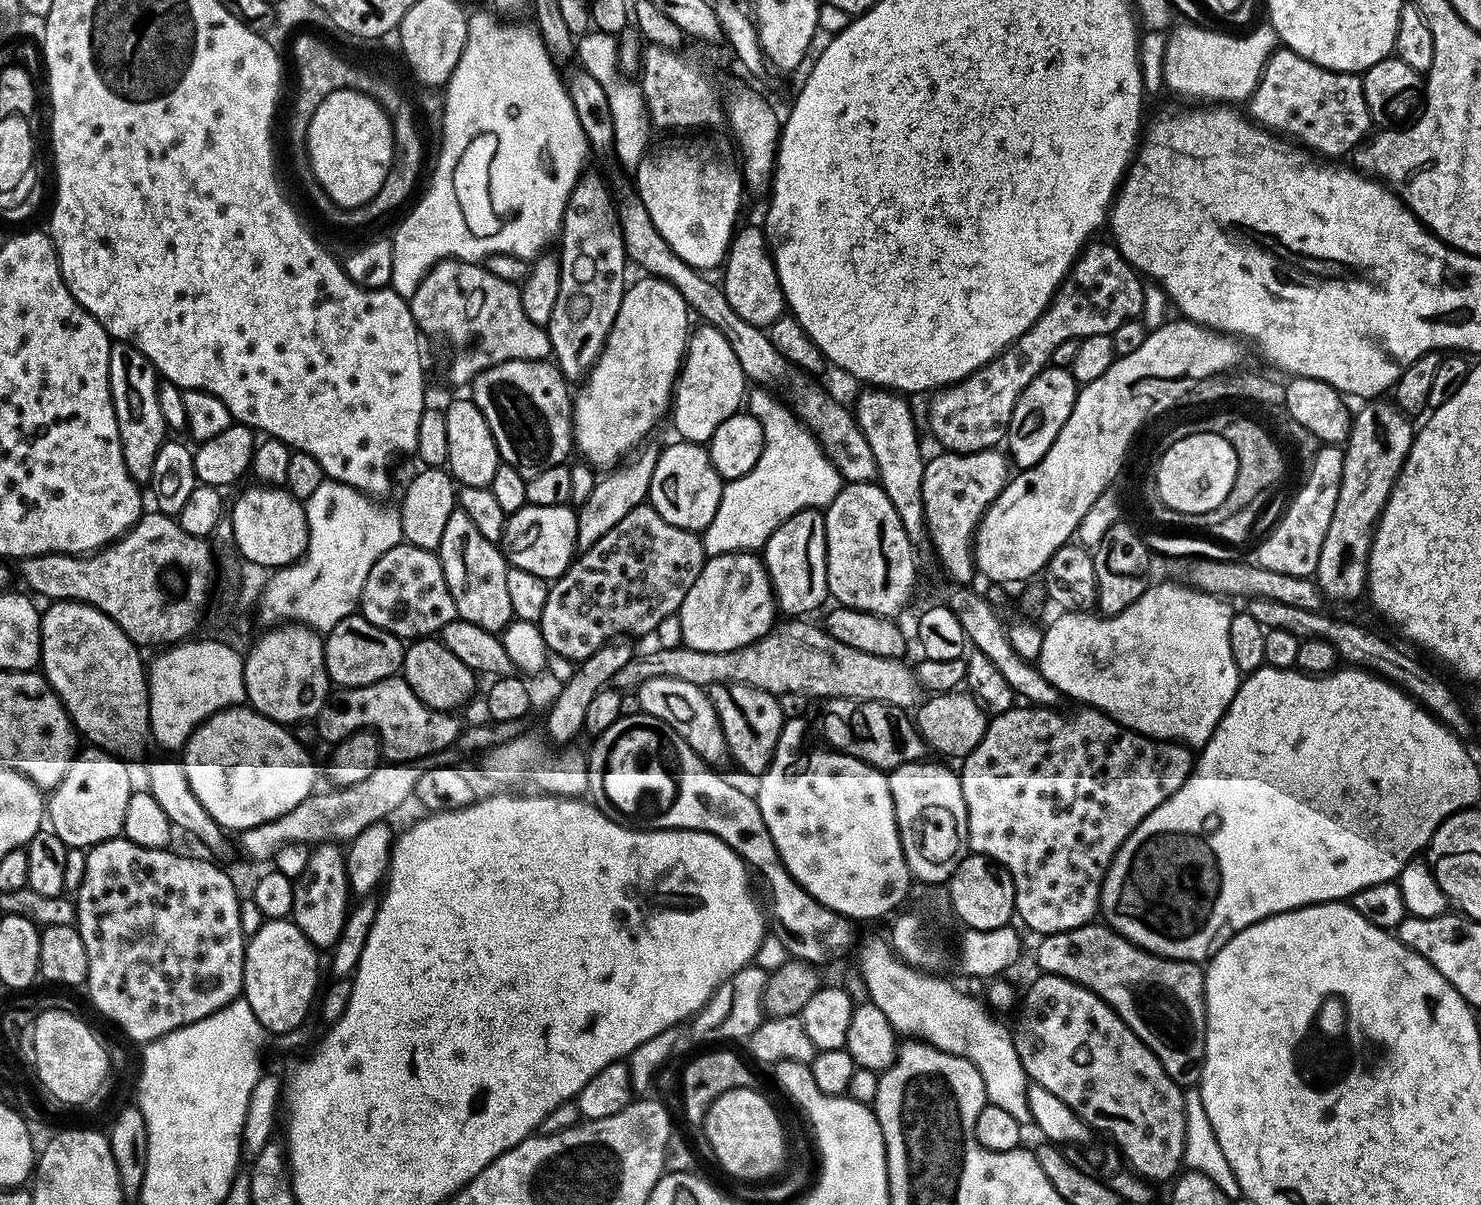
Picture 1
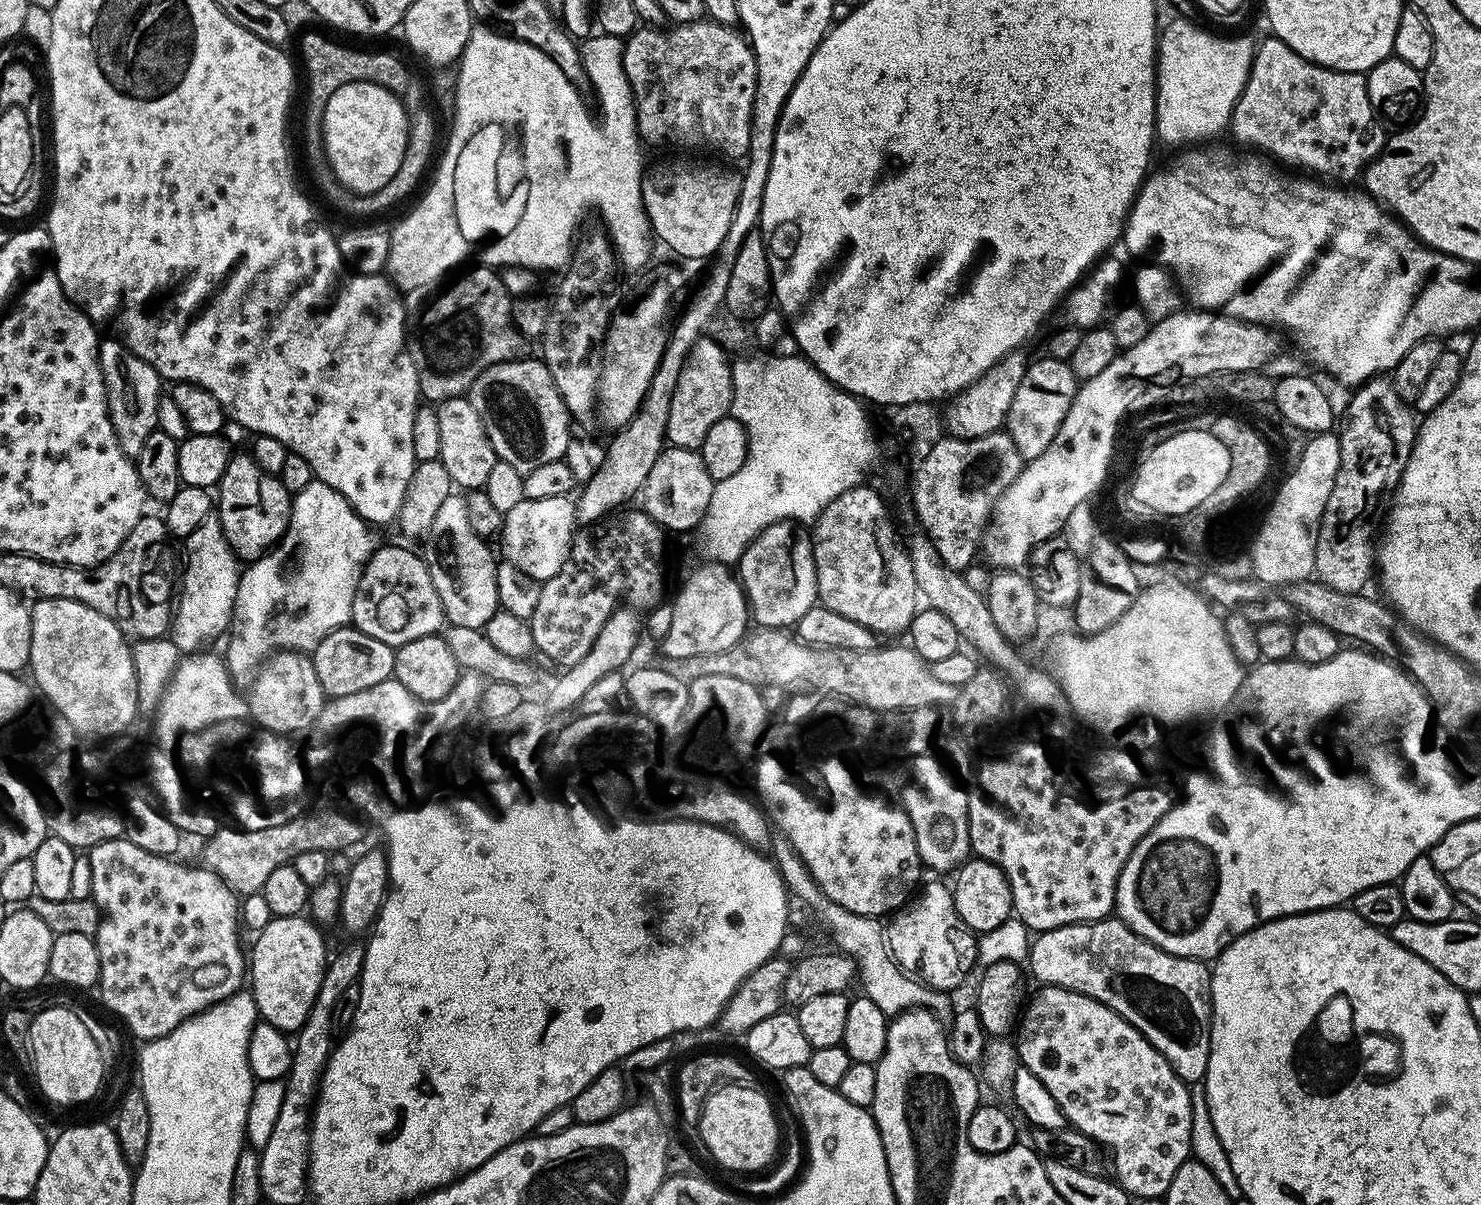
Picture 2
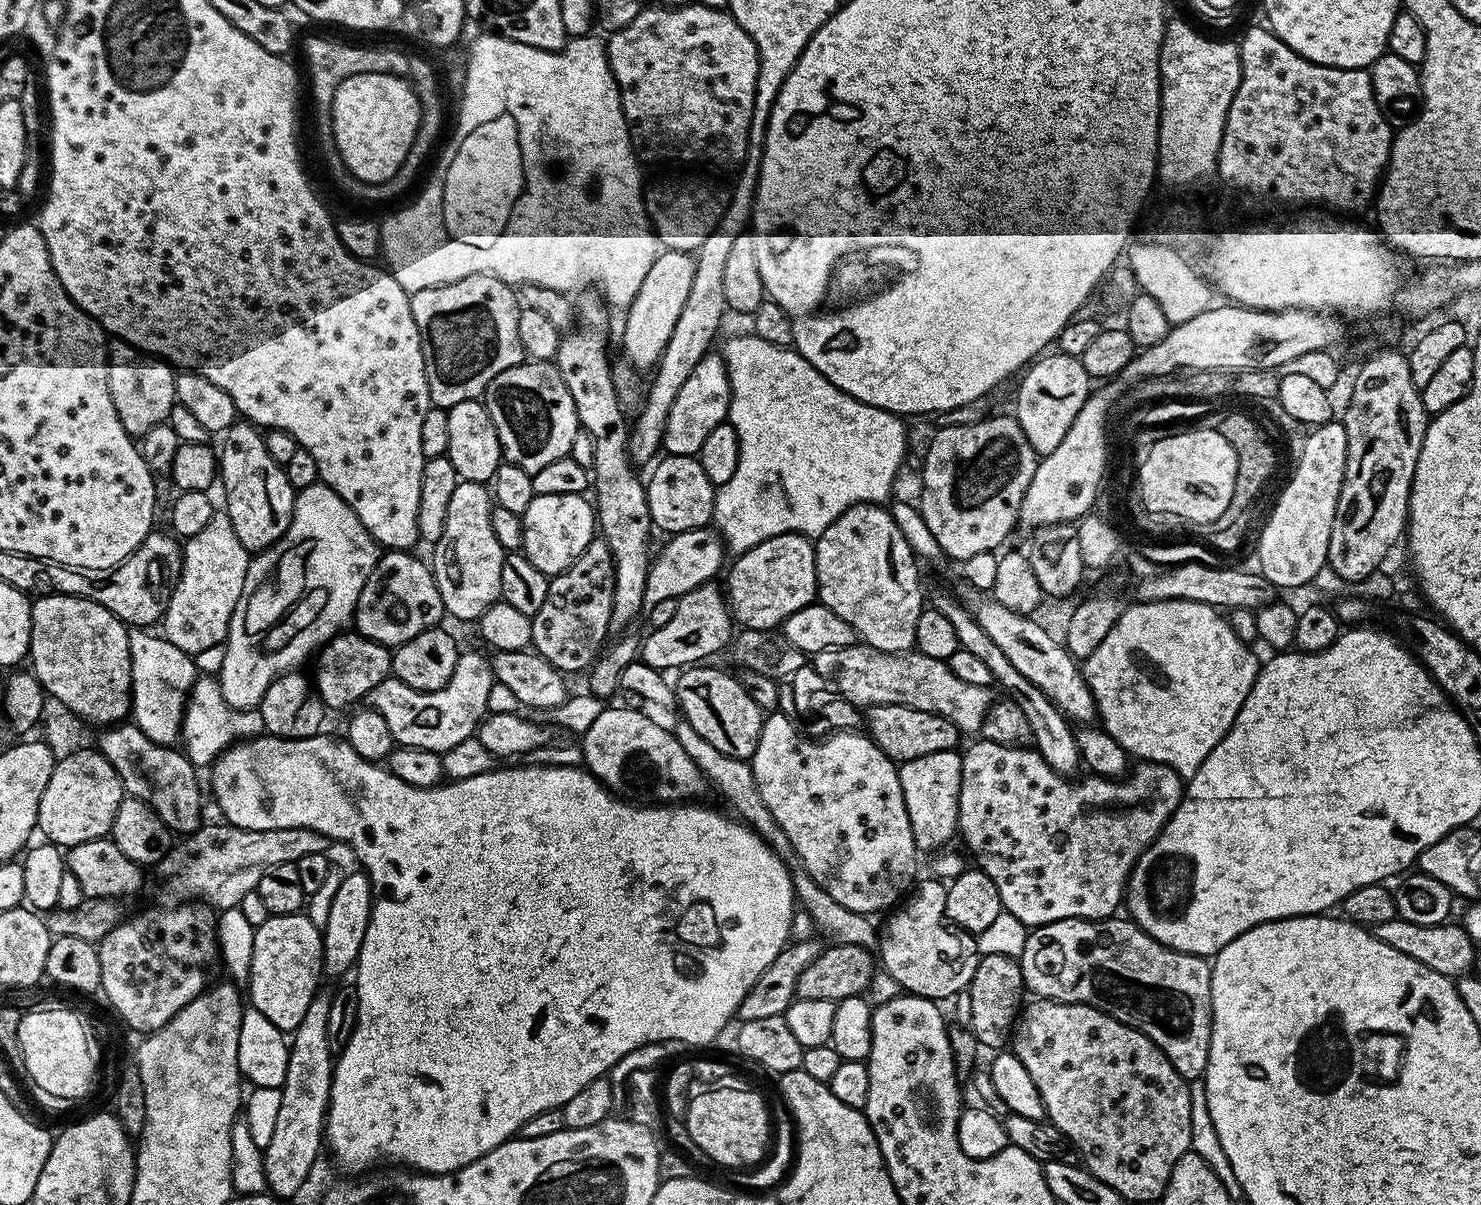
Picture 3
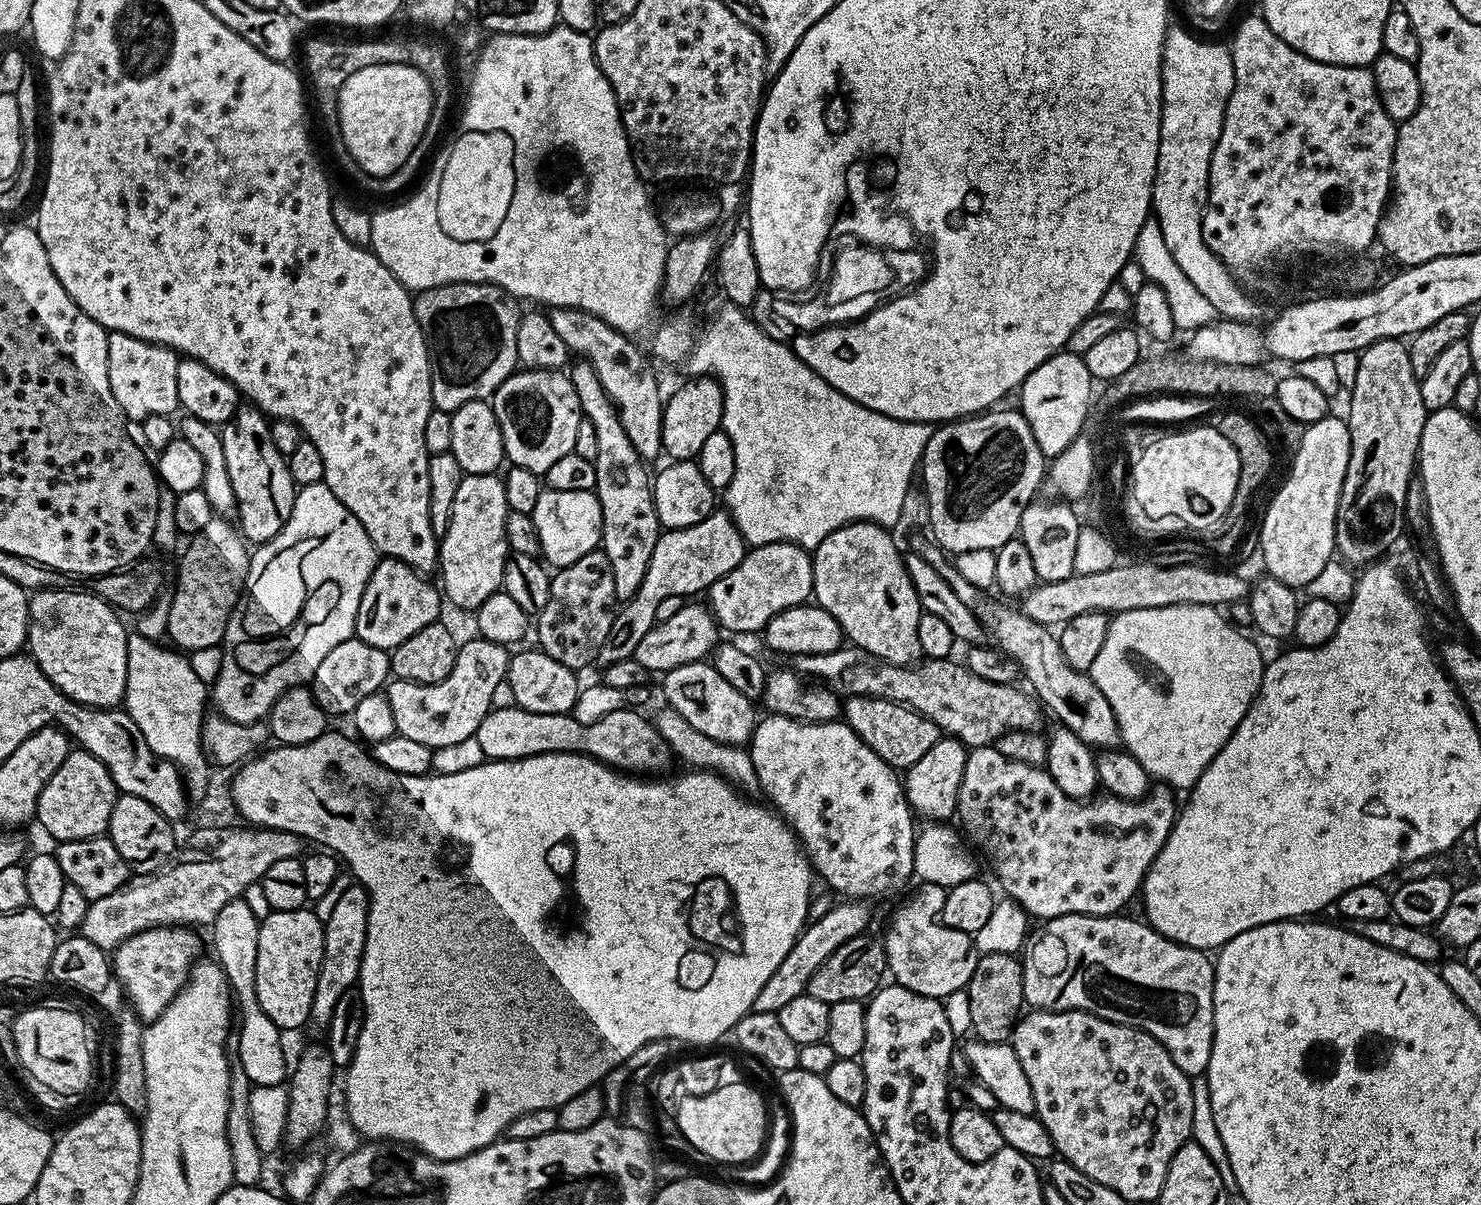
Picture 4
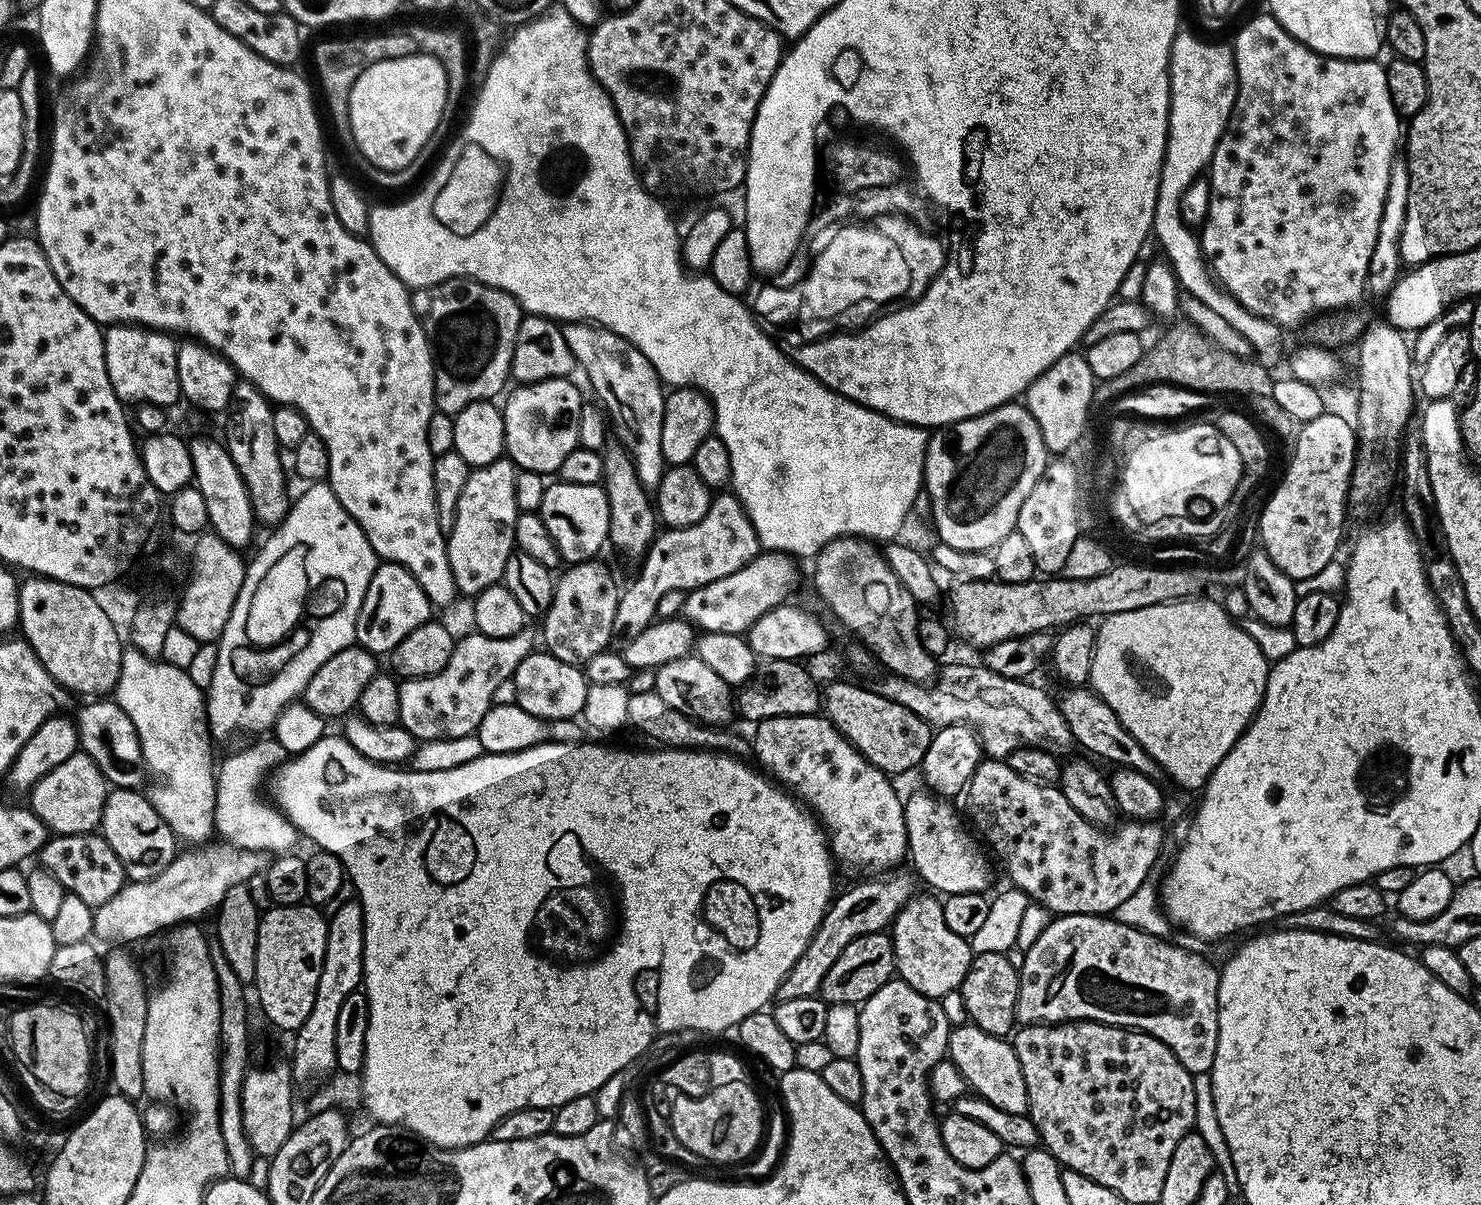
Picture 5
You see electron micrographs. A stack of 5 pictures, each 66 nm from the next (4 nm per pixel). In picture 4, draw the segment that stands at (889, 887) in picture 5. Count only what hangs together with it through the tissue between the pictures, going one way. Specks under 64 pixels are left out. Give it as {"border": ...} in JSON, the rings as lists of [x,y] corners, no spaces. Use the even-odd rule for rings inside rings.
{"border":[[[840,902],[832,907],[824,917],[811,921],[794,942],[790,954],[782,958],[782,966],[778,966],[774,974],[770,974],[770,982],[766,982],[758,998],[754,998],[752,1011],[778,1014],[782,1006],[794,1002],[794,998],[805,995],[810,978],[814,978],[814,970],[818,970],[818,966],[822,966],[822,962],[826,962],[826,958],[830,958],[830,954],[834,954],[834,950],[838,950],[842,942],[861,935],[867,929],[864,927],[868,924],[868,908],[869,905],[864,902]]]}

